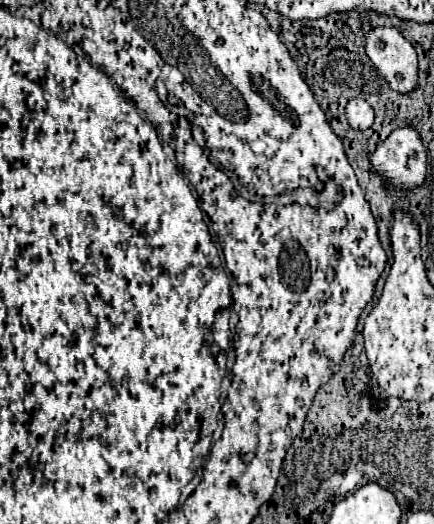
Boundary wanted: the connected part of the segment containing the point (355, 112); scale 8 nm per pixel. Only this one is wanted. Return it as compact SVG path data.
M349 99L349 103L345 105L345 115L347 115L349 127L361 129L361 131L369 129L373 125L373 119L375 119L373 107L363 99Z

